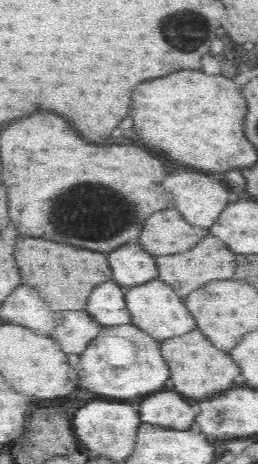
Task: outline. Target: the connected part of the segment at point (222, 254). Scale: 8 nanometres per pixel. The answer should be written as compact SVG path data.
M212 234L205 235L195 247L173 255L154 256L158 269L158 278L173 288L173 291L185 299L189 293L221 279L231 279L235 275L235 253L225 242Z

